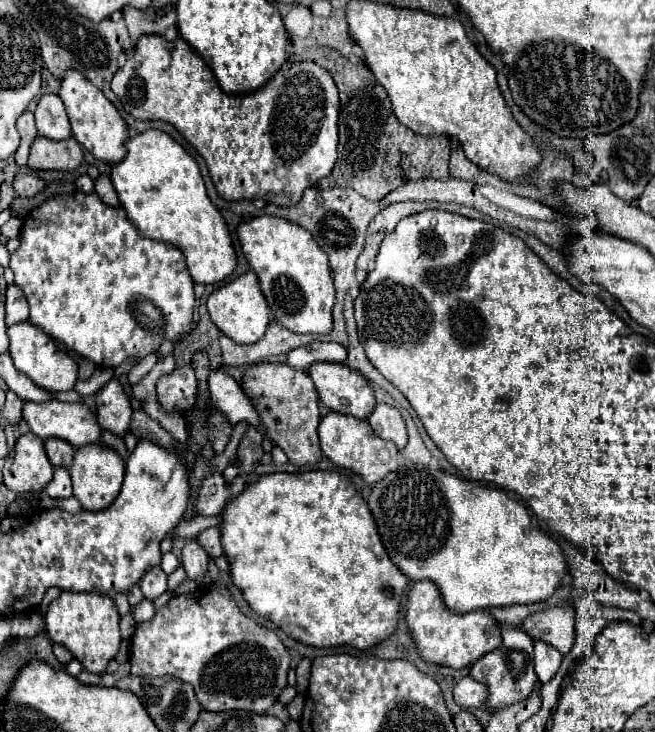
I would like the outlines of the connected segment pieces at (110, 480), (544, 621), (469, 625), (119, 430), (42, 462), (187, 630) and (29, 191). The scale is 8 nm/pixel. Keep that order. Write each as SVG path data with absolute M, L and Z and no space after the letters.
M85 445L75 451L75 459L69 471L73 479L73 495L81 501L83 509L101 511L101 509L107 509L119 495L125 463L113 449L105 445Z
M563 603L553 609L537 611L523 619L519 625L521 631L525 631L531 639L545 641L553 645L559 653L567 655L573 647L575 641L575 619L573 619L573 609Z
M429 579L415 581L409 589L409 603L407 603L405 619L413 631L413 639L417 643L419 655L425 661L461 669L461 667L473 665L485 653L501 647L499 623L487 609L477 609L471 613L463 613L463 615L453 613L445 609L441 591L437 589L439 587Z
M113 377L105 387L97 391L95 399L97 399L97 417L101 427L117 437L125 437L125 433L129 433L133 409L119 379Z
M35 433L17 437L13 451L5 459L3 483L17 495L39 493L53 477L53 465L47 459L43 439Z
M215 581L209 589L198 589L188 595L173 597L161 607L153 619L141 621L131 641L131 675L159 677L173 675L193 685L195 695L207 711L247 709L263 715L287 687L287 673L291 669L291 655L281 639L267 627L257 625L239 611L237 601L231 597L225 583Z
M17 175L13 187L19 197L33 197L43 189L43 181L39 181L37 177L31 177L31 175Z

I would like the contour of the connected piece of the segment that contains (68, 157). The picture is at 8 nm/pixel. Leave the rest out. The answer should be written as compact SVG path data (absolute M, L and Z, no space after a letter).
M37 137L29 155L29 167L35 171L75 171L81 163L83 149L73 137L65 141Z

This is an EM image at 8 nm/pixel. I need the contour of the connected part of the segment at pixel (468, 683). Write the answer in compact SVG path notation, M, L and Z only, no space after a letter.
M469 675L463 677L455 689L453 689L453 699L457 705L465 707L465 709L475 709L475 707L481 707L483 701L485 701L485 695L487 695L487 687L477 683L475 679L471 679Z

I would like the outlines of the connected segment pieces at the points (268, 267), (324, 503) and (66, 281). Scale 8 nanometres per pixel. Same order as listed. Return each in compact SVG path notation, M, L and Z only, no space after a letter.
M261 215L241 223L237 235L245 259L259 277L275 321L299 335L331 333L335 305L333 275L327 253L315 243L313 235L301 225L293 225L291 221L273 215Z
M307 471L307 473L263 475L263 477L259 477L259 481L255 485L247 485L245 491L235 499L235 503L229 503L229 507L225 507L221 533L223 533L221 543L223 543L223 549L225 549L225 557L231 563L233 583L243 591L243 597L247 599L247 603L251 605L253 611L257 611L261 617L273 621L277 627L281 627L293 639L297 639L305 645L311 645L311 647L349 645L349 647L367 651L367 649L379 645L381 641L389 639L397 631L399 611L407 603L407 589L409 589L411 581L409 581L407 575L401 573L399 567L395 567L395 563L387 555L387 551L383 547L383 541L377 533L375 519L373 519L373 513L371 513L367 501L363 499L363 495L357 491L353 481L345 473L339 473L339 471Z
M97 193L59 195L29 213L23 223L21 245L11 255L9 267L15 273L15 285L23 289L29 301L29 321L99 367L115 369L127 357L143 359L159 349L163 339L177 343L191 329L193 279L187 273L181 249L143 237L127 219L125 209L105 205Z

